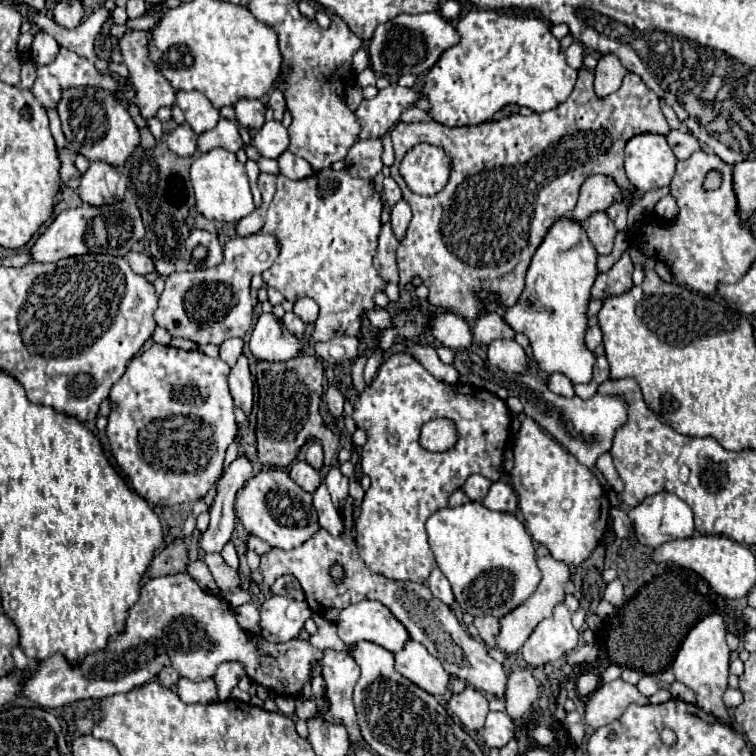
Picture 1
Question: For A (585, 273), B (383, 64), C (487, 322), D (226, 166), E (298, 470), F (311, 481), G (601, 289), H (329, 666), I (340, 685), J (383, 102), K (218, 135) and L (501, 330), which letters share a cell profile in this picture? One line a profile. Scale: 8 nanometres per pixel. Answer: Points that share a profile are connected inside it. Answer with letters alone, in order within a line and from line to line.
A
B
C L
D
E F
G
H I
J
K

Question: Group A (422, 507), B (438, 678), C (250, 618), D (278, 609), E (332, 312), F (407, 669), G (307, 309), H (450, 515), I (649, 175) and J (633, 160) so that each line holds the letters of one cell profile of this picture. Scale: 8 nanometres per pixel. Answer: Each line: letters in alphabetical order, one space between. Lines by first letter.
A
B F
C
D
E
G
H
I J

